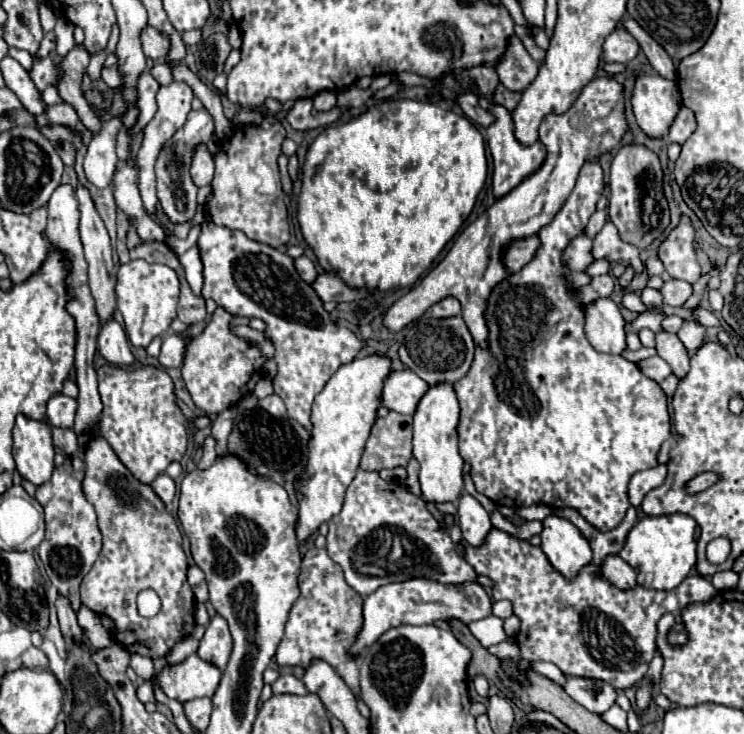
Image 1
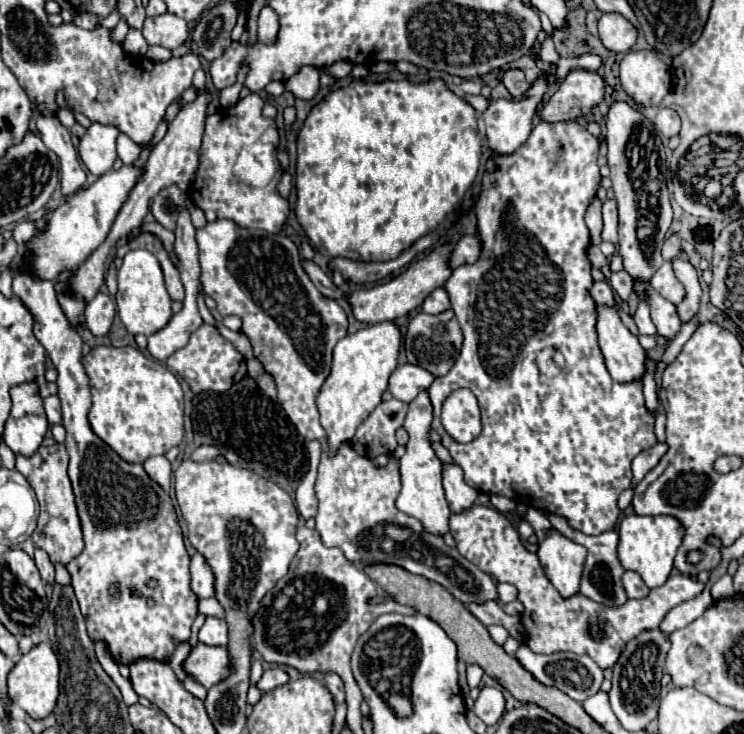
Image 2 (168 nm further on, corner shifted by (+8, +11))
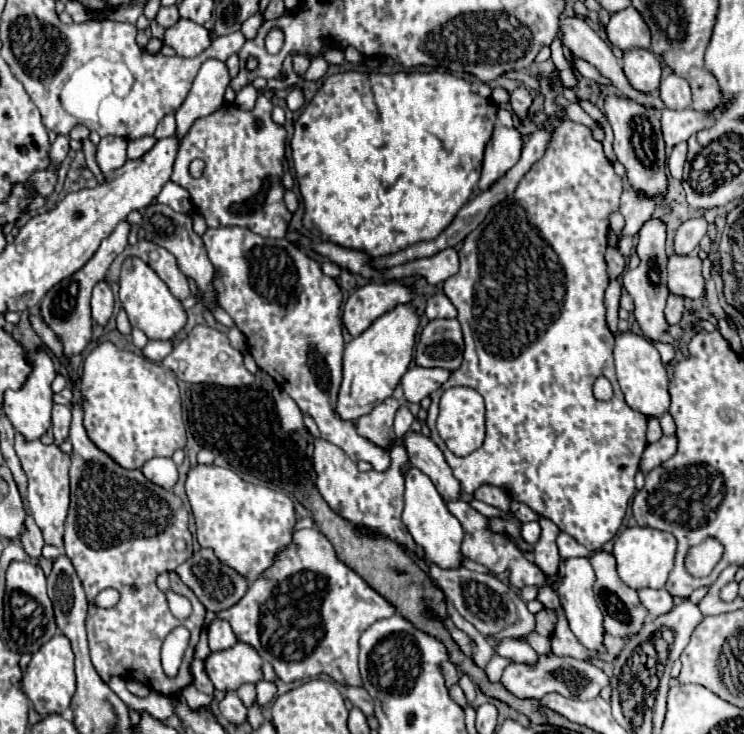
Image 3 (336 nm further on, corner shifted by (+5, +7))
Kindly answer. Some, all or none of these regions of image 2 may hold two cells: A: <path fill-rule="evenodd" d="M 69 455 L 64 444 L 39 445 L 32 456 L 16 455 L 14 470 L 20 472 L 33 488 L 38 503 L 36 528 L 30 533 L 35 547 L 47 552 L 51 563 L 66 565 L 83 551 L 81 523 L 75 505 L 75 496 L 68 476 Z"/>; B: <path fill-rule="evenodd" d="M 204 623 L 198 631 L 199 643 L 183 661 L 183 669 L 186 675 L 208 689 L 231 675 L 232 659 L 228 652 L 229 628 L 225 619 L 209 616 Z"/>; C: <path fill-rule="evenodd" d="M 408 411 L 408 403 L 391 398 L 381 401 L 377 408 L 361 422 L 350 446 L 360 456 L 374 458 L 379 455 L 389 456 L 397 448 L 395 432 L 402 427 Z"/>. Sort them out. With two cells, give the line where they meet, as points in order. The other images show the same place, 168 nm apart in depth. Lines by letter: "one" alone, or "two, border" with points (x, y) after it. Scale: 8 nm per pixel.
A: one
B: two, border (199, 642), (201, 641), (209, 645), (227, 646)
C: one

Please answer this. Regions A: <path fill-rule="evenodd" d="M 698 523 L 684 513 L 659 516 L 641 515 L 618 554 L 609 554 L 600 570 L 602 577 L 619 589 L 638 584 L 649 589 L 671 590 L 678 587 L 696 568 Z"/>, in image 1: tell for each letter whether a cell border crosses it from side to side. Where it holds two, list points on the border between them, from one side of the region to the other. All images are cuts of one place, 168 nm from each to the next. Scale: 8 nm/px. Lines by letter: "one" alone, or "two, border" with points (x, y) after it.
A: two, border (618, 553), (636, 574), (635, 581), (637, 584)

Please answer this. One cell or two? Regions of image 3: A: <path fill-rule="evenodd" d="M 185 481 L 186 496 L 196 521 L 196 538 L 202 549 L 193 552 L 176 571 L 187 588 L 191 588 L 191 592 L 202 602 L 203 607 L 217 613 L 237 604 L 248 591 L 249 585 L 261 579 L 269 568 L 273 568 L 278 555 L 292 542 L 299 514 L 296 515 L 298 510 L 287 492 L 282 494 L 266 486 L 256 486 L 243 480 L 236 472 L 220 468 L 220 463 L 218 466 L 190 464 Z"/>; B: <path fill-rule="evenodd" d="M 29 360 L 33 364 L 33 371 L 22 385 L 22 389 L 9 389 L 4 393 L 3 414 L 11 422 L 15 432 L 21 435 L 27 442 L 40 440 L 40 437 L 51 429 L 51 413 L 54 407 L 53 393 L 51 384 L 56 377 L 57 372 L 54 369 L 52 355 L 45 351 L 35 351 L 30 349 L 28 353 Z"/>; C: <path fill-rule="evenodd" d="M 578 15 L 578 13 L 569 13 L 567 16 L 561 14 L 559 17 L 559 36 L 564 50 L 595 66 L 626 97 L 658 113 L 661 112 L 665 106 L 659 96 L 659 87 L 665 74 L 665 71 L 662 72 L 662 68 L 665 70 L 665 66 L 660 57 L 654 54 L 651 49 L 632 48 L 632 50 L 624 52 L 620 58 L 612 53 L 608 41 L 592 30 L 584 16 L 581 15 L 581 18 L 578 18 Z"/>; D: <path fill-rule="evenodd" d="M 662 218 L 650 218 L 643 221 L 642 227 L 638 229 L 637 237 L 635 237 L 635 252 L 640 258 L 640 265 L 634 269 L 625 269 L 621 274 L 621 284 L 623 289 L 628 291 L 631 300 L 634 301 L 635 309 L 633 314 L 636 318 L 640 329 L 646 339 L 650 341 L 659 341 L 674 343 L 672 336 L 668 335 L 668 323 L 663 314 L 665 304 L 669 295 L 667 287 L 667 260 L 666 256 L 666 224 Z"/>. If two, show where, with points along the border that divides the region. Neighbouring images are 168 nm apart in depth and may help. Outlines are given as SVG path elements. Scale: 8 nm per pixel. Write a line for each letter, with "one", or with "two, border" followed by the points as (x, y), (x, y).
A: two, border (202, 548), (209, 548), (221, 561), (231, 567), (249, 584)
B: one
C: two, border (621, 57), (623, 74), (635, 90), (646, 94), (658, 93)
D: one

